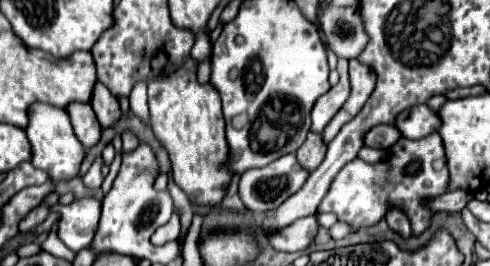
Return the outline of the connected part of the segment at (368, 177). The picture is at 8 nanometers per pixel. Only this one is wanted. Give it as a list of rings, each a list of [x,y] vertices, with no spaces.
[[[430,134],[418,140],[400,138],[398,144],[390,148],[384,162],[368,164],[356,158],[346,164],[332,180],[328,194],[318,206],[318,212],[336,214],[338,220],[346,222],[352,232],[358,232],[360,228],[376,226],[386,216],[388,208],[398,208],[408,216],[412,234],[420,236],[430,228],[434,216],[434,210],[426,206],[426,202],[448,192],[446,184],[450,184],[450,180],[442,138],[438,134]]]

